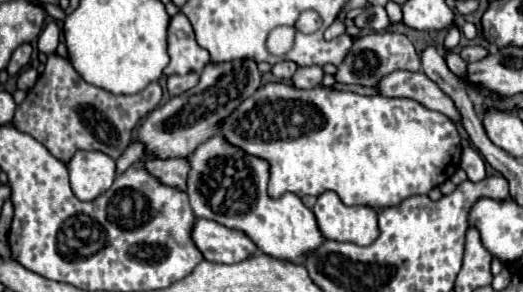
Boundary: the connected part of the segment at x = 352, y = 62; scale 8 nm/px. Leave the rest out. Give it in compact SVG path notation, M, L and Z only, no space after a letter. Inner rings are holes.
M373 32L373 34L357 36L353 40L353 46L351 46L349 54L337 66L335 80L343 82L343 84L371 86L371 84L375 84L375 80L379 80L379 76L387 76L393 70L409 70L409 72L419 72L421 70L421 60L419 60L413 44L407 40L405 34Z

